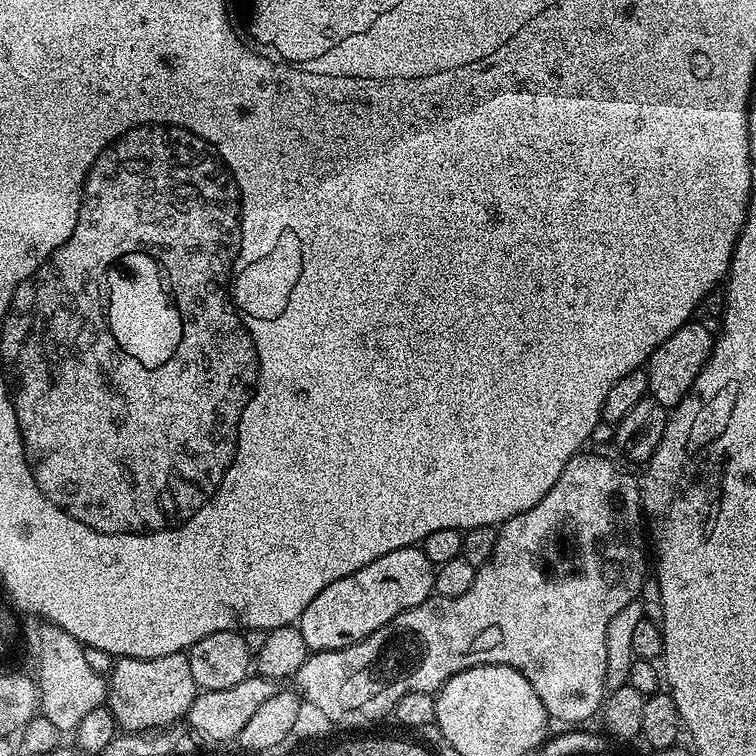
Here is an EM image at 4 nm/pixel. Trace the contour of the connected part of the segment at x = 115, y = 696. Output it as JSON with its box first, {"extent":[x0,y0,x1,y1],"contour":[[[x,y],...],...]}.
{"extent":[106,652,198,733],"contour":[[[184,652],[166,654],[158,658],[122,656],[115,661],[112,676],[107,677],[106,707],[112,711],[117,725],[125,733],[164,730],[175,720],[187,717],[198,689],[190,674],[190,662]]]}

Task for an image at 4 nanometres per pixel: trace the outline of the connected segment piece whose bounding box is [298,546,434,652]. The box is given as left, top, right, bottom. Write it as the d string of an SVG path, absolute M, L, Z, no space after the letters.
M413 546L394 550L390 554L382 554L382 558L370 562L370 566L362 566L362 570L346 578L338 578L338 582L330 582L330 586L326 586L326 590L322 590L322 594L318 594L318 598L314 598L310 606L306 606L306 610L300 615L298 627L302 638L306 638L306 646L312 652L338 650L357 644L362 638L374 634L374 630L386 626L386 622L390 622L398 614L429 599L433 592L434 566L426 558L423 547Z

